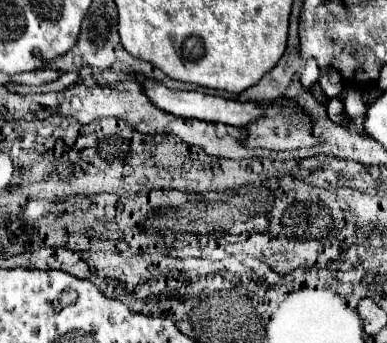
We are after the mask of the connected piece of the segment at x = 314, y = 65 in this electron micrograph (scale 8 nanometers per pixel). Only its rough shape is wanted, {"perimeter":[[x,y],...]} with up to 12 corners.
{"perimeter":[[308,59],[300,81],[304,89],[310,87],[320,77],[320,67],[316,59]]}

